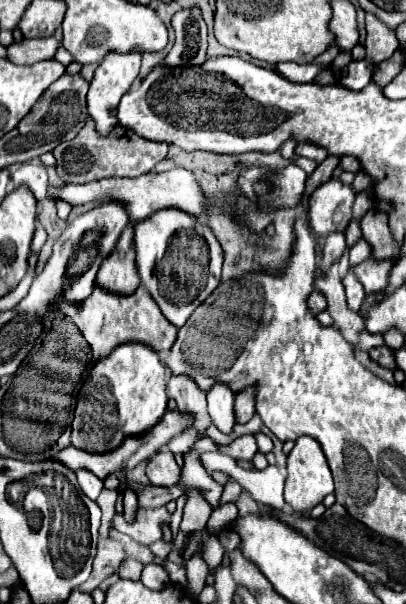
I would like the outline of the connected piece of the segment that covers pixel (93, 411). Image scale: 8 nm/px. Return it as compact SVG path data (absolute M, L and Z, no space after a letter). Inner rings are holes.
M128 342L114 348L108 358L94 364L90 378L80 388L72 420L72 446L92 454L104 454L116 450L126 436L146 434L166 412L168 378L158 354L146 344Z

